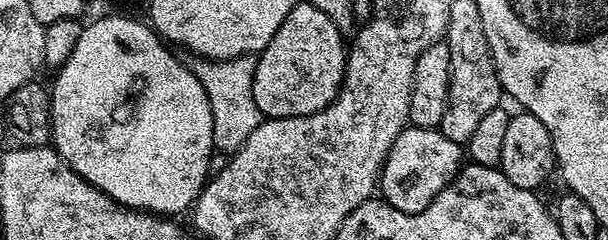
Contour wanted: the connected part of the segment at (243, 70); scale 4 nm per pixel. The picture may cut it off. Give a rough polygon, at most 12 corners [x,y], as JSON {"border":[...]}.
{"border":[[200,57],[193,73],[212,107],[214,148],[242,147],[262,120],[257,60]]}

